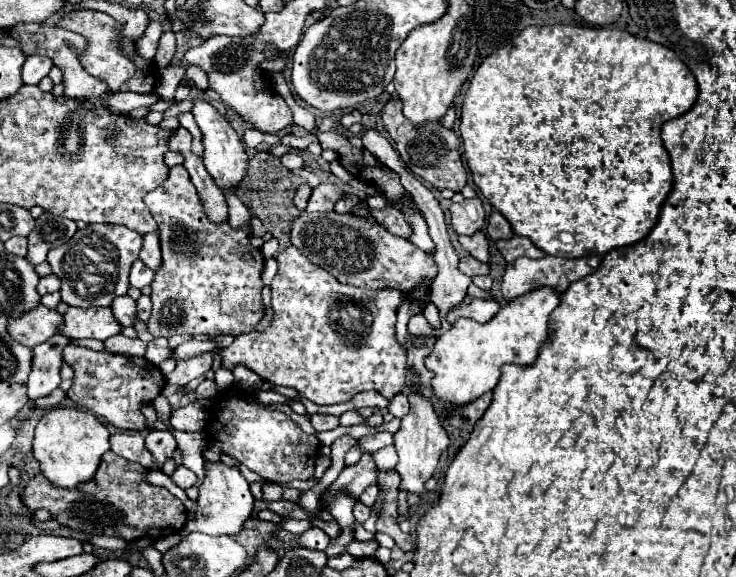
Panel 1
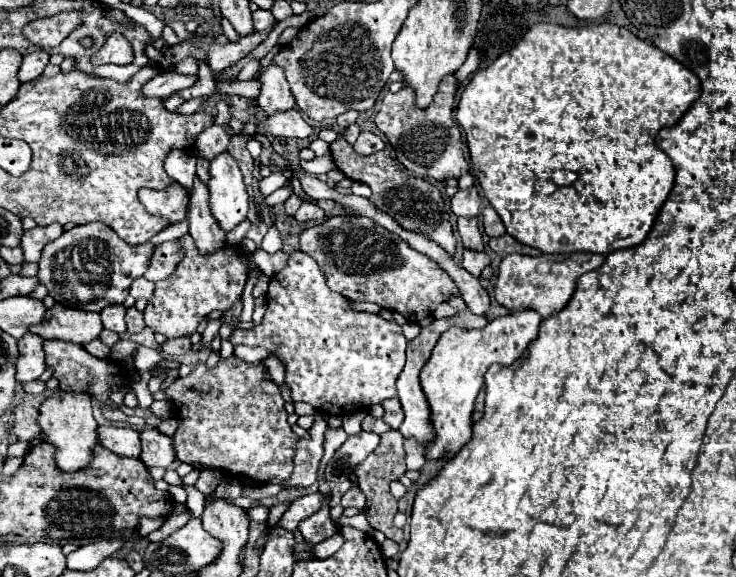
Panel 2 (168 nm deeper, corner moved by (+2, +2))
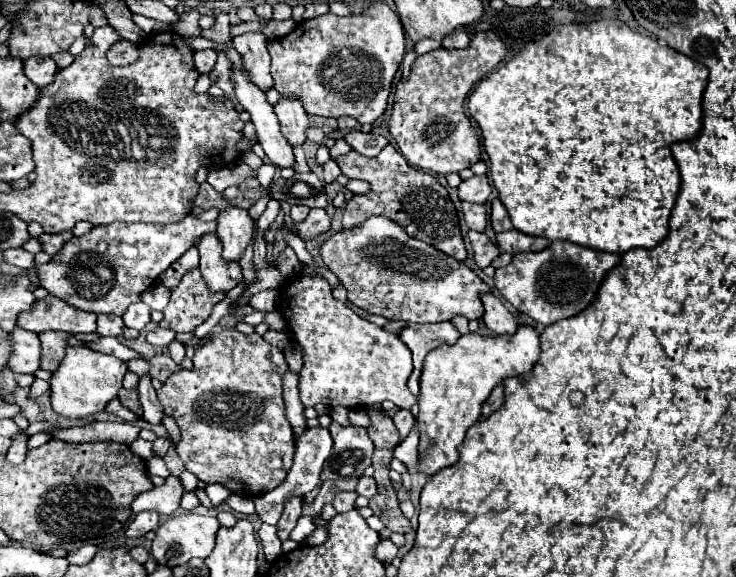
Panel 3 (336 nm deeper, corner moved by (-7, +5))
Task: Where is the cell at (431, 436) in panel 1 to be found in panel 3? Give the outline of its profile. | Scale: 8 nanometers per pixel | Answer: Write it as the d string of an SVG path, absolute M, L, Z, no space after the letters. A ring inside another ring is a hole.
M441 321L441 323L425 323L425 325L409 325L399 333L403 337L403 343L411 349L413 353L413 373L407 381L409 391L419 397L419 377L421 377L421 367L423 359L427 357L429 351L443 343L455 343L459 339L459 331L453 327L451 321Z

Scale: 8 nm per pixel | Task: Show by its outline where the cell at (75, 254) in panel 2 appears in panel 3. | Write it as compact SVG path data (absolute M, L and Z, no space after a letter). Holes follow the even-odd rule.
M187 215L187 219L171 227L155 227L145 223L109 223L97 225L81 237L73 237L63 249L51 257L47 265L37 267L41 285L55 297L77 309L91 313L123 315L125 309L139 301L141 291L155 285L159 275L177 261L207 231L216 231L217 220L205 223Z

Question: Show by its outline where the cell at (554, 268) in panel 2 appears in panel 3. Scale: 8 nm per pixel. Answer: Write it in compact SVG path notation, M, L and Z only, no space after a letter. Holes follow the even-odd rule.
M555 241L539 253L515 253L509 265L497 269L495 287L517 311L529 315L539 325L551 325L559 319L567 319L567 317L581 313L595 299L595 293L597 293L605 273L611 271L611 267L615 267L617 263L619 263L619 255L615 255L615 253L603 253L603 251L581 247L575 243Z

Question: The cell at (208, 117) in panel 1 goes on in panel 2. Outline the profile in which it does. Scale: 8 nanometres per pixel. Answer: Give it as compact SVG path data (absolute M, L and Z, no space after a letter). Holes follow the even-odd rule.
M222 152L210 160L210 212L224 232L236 228L248 214L248 194L238 162Z

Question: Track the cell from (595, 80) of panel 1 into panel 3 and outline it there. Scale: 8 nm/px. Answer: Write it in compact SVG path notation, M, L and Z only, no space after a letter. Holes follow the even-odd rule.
M601 19L587 25L561 25L555 27L551 33L541 37L539 41L527 43L511 61L493 69L469 95L467 109L471 117L477 121L483 147L489 155L489 171L499 191L499 199L509 211L511 223L517 231L535 237L547 237L551 241L569 241L575 245L583 245L597 251L609 253L625 253L635 247L655 247L661 243L669 231L669 215L675 205L675 197L679 193L681 175L677 163L671 155L671 143L681 139L693 139L701 129L701 95L707 87L707 67L677 53L675 49L661 45L657 39L649 35L641 35L627 27L623 21L617 19Z

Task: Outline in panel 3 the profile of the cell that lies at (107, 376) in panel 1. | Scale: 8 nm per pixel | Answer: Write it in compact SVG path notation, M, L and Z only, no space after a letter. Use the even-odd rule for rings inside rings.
M47 331L43 335L39 335L41 345L43 345L43 353L41 353L41 369L47 369L51 373L57 371L61 359L65 357L67 351L67 333L59 333L59 331Z

